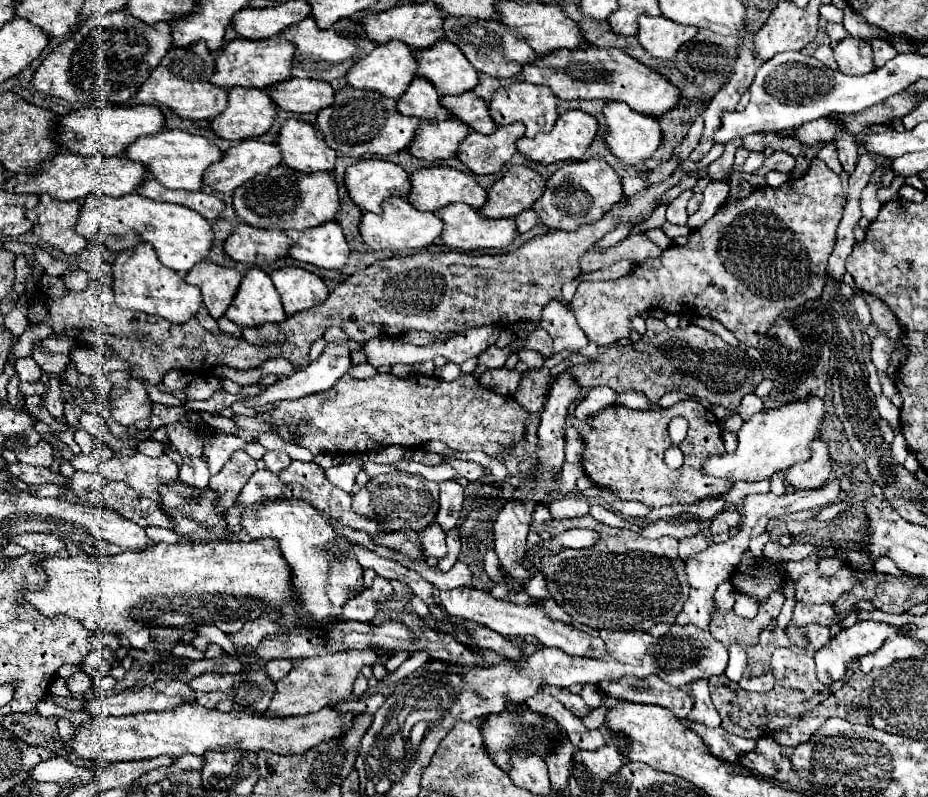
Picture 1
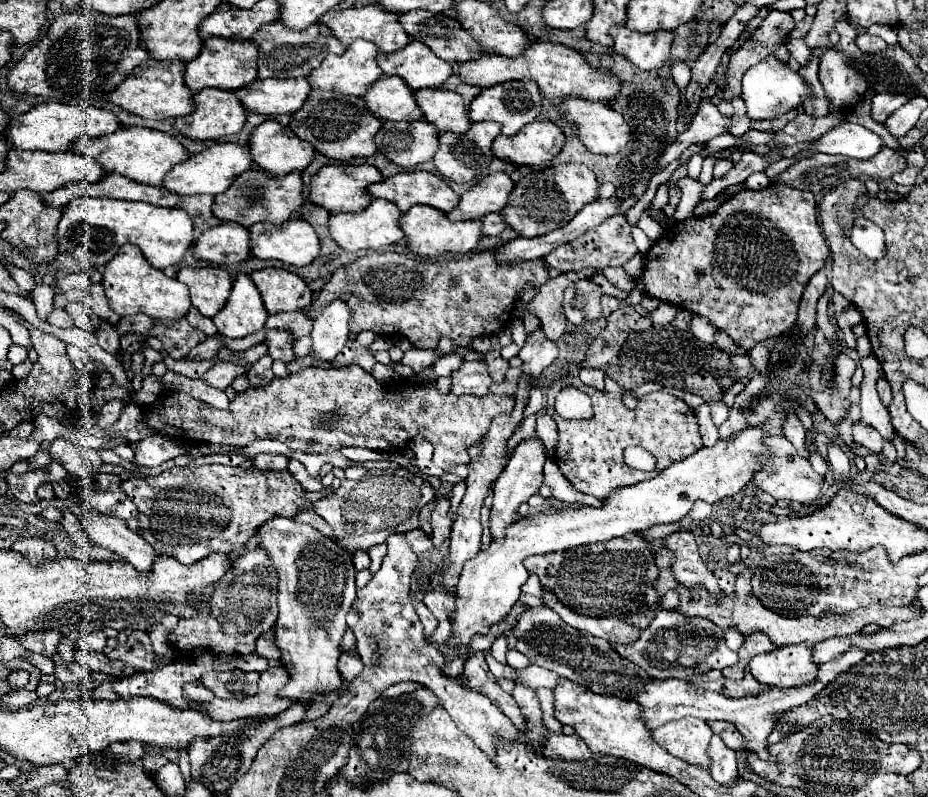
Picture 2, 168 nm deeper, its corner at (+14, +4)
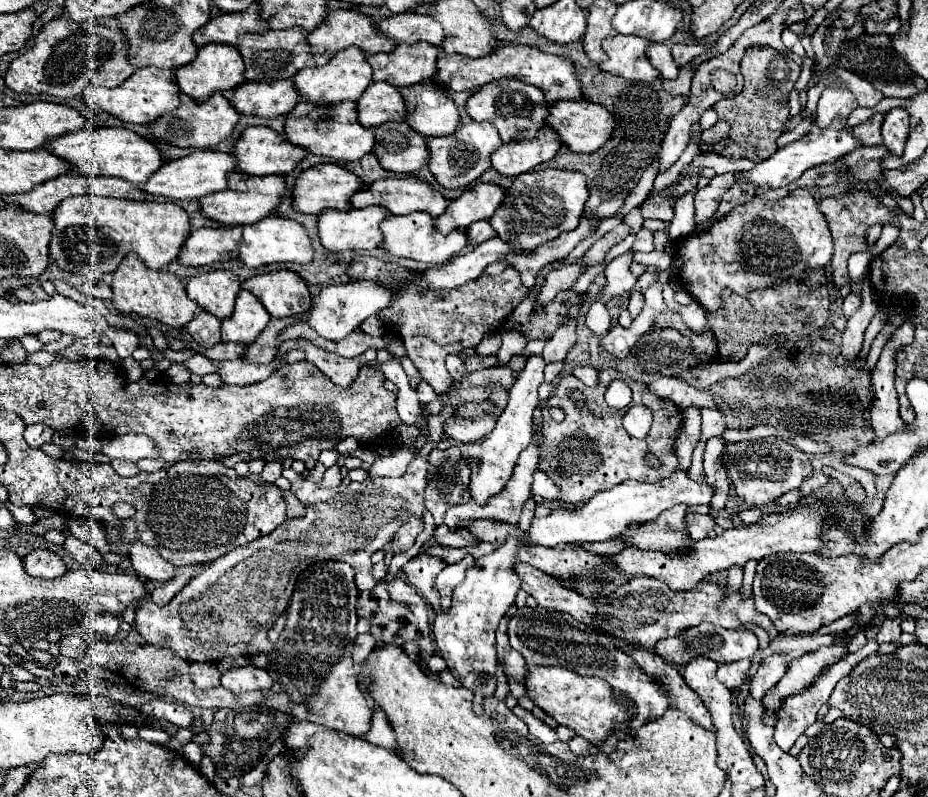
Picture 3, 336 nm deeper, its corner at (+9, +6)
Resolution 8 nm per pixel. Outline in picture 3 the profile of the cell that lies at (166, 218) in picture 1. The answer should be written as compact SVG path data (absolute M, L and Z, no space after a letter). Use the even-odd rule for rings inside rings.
M75 196L63 200L55 210L53 210L53 236L51 236L51 260L59 264L61 270L67 272L81 272L81 274L91 274L95 278L101 278L103 274L115 272L115 268L121 264L123 256L133 250L139 254L139 258L155 270L165 268L171 260L175 260L185 244L185 240L191 234L189 228L189 216L187 212L173 204L173 202L137 202L137 200L121 200L121 198L103 198L103 196Z

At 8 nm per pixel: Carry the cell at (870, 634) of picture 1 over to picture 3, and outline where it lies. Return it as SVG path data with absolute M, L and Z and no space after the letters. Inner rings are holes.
M771 654L767 660L759 664L757 674L751 678L749 694L753 698L763 698L769 690L773 690L783 674L789 670L789 664L785 660L785 654Z

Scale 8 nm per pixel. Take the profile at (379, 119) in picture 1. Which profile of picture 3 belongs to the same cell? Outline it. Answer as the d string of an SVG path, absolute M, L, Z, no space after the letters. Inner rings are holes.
M301 100L287 114L285 136L289 142L297 142L307 152L333 158L337 162L355 162L361 156L369 154L375 144L375 130L359 124L357 104L349 100L337 104L315 104L309 100Z

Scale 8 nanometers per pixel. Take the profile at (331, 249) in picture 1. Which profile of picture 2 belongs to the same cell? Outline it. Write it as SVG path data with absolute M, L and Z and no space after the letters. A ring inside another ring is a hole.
M292 218L286 224L254 224L250 232L250 254L260 260L280 260L292 266L308 266L320 252L314 228Z

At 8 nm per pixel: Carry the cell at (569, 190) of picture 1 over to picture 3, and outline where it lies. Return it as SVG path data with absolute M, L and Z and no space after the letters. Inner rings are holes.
M543 168L519 174L513 180L513 186L505 192L505 200L499 210L491 216L491 224L497 230L499 238L515 238L519 246L537 248L551 238L557 238L561 232L575 230L581 220L585 202L589 198L587 178L581 172Z

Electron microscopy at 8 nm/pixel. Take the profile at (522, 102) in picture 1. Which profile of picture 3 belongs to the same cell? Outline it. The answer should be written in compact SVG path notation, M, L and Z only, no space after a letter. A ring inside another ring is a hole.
M501 78L477 88L471 94L471 98L467 100L467 114L477 122L491 122L499 130L501 140L511 142L517 138L533 138L541 124L547 120L549 108L545 102L545 94L539 88L515 78Z

